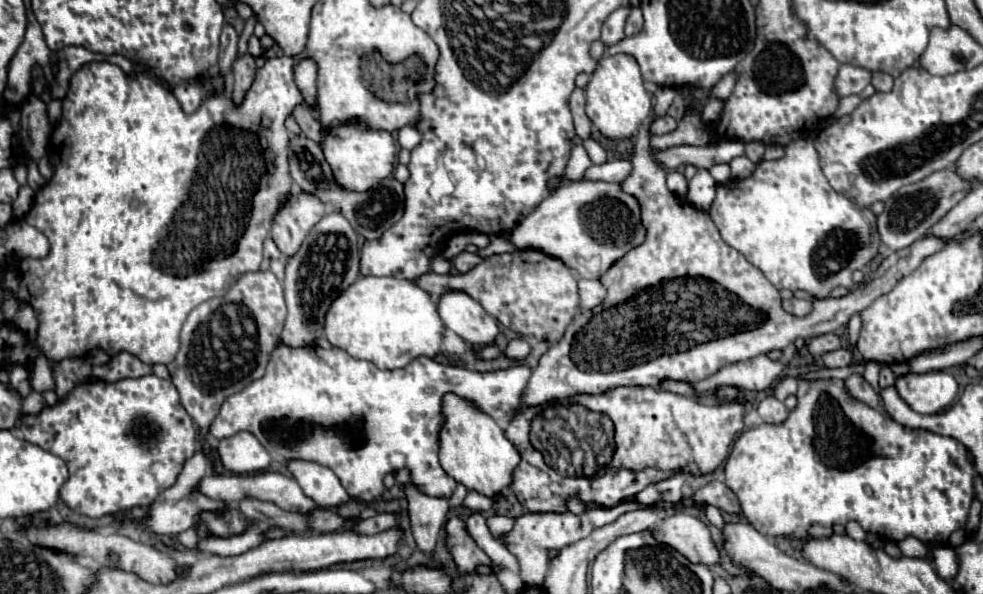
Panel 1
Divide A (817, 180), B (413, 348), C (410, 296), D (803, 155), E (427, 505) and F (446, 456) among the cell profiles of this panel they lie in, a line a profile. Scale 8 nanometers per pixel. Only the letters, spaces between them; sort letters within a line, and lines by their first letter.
A D
B C
E
F

